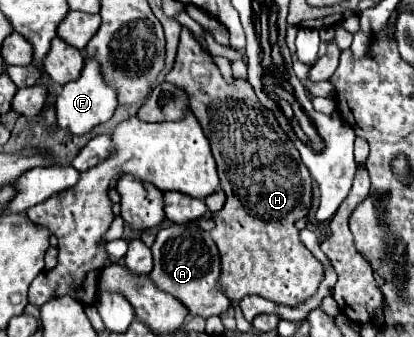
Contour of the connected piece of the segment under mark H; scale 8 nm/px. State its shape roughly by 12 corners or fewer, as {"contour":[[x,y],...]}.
{"contour":[[187,27],[189,93],[227,195],[211,237],[231,301],[295,307],[323,267],[295,221],[313,181],[247,81]]}

